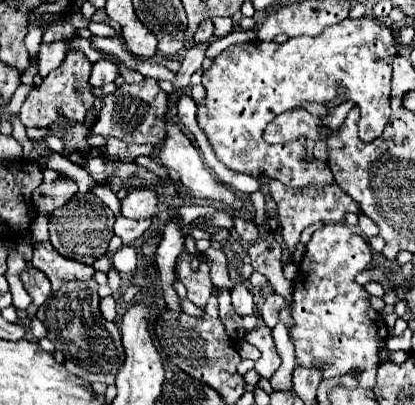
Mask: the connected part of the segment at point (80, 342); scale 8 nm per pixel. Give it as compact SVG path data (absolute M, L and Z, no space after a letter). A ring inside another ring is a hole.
M40 243L34 247L32 265L46 273L52 283L50 299L38 307L36 317L46 325L48 339L56 345L64 357L86 371L92 373L118 373L120 361L124 359L124 347L120 339L120 329L116 323L110 323L102 317L98 303L100 297L96 293L98 283L92 279L94 269L90 265L74 263L62 257L50 243Z

